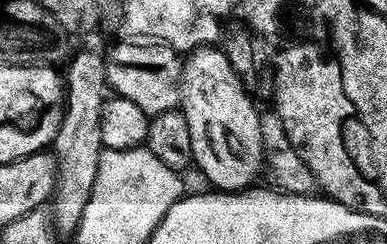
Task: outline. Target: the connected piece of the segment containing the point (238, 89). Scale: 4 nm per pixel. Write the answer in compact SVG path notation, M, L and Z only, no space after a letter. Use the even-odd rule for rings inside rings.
M210 45L198 48L184 60L185 78L183 80L183 110L187 125L191 125L191 149L196 170L205 174L210 188L219 191L243 191L254 186L253 183L263 171L265 162L265 136L263 134L263 115L257 112L253 99L249 96L246 80L237 74L231 61L220 46Z

